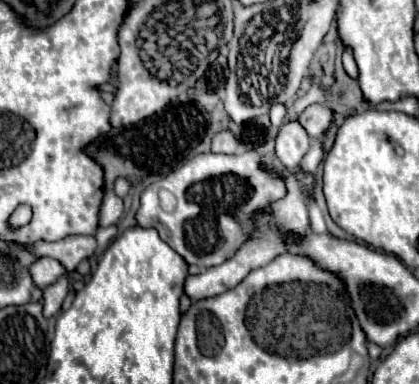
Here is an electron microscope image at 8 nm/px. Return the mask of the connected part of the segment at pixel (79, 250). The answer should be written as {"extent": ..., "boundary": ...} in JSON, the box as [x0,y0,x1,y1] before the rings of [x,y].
{"extent":[25,235,97,273],"boundary":[[[73,235],[65,237],[57,243],[47,243],[47,241],[37,241],[33,245],[25,247],[29,253],[39,255],[39,257],[53,257],[57,259],[67,273],[73,273],[77,263],[85,257],[91,257],[97,249],[97,241],[91,235]]]}

